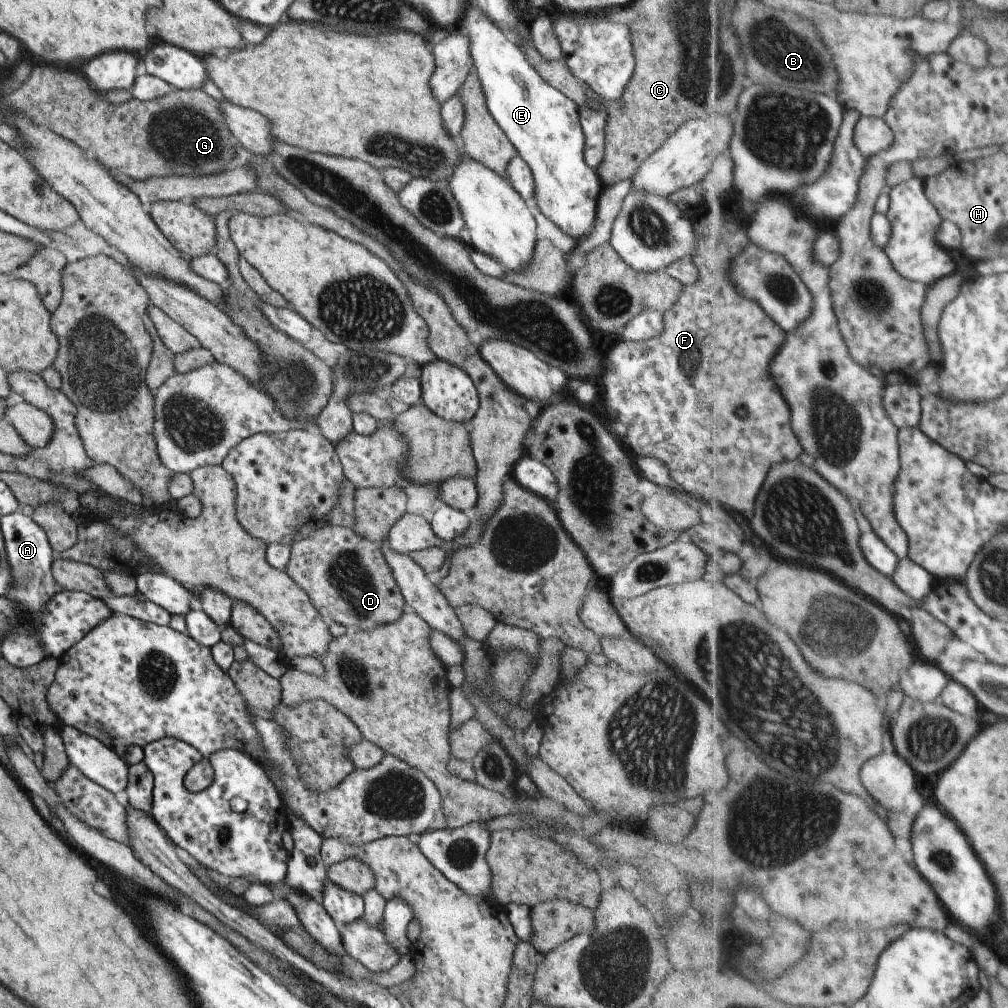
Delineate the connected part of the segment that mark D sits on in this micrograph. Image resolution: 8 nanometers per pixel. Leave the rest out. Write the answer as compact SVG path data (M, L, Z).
M323 525L307 538L290 546L284 571L309 596L320 616L348 629L371 630L399 620L404 598L377 543L355 534L352 529Z

